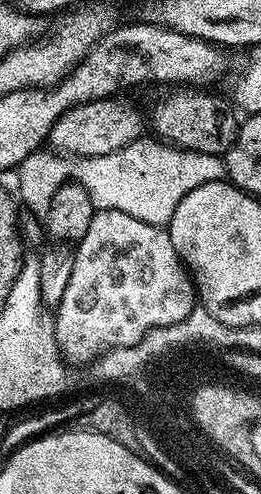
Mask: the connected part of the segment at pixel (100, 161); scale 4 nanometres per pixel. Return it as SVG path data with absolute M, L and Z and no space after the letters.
M157 138L146 139L133 140L118 152L96 156L68 156L38 149L16 170L20 188L18 196L23 200L23 207L26 206L38 218L43 217L56 190L73 182L88 191L95 211L120 210L124 214L132 214L132 218L140 218L140 222L166 226L184 194L192 194L196 186L227 179L226 162L222 156L176 148Z

